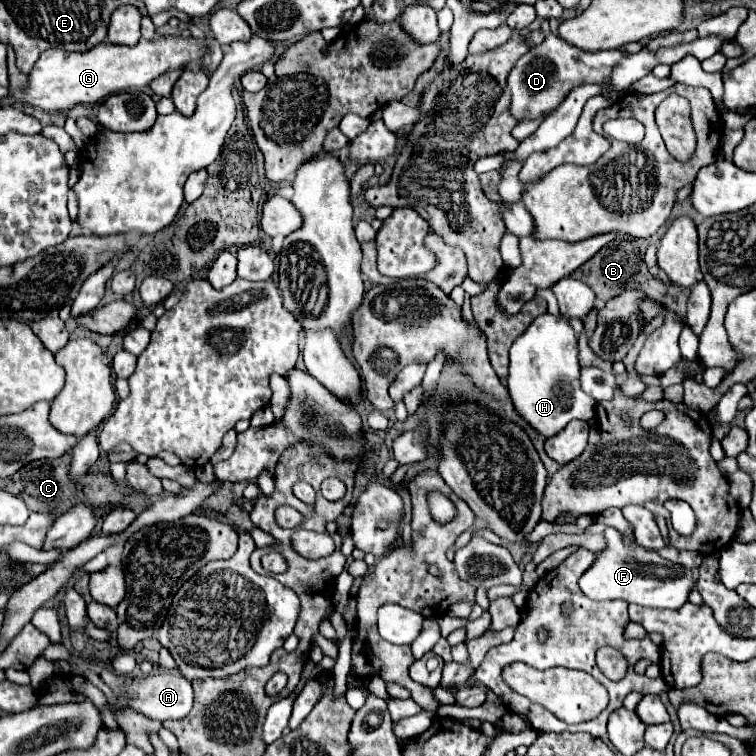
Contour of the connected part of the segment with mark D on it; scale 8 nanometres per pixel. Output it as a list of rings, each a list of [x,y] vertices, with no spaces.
[[[542,21],[540,29],[546,33],[544,43],[532,47],[528,51],[528,55],[524,55],[508,75],[508,87],[512,91],[510,113],[518,121],[536,119],[542,113],[552,113],[562,103],[562,99],[568,95],[568,91],[582,83],[600,83],[600,85],[606,83],[612,73],[612,67],[628,55],[628,53],[622,53],[616,49],[614,51],[594,51],[594,53],[576,49],[570,43],[566,43],[550,33],[549,21]]]

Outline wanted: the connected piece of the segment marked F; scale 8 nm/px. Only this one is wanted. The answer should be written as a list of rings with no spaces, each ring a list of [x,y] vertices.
[[[606,527],[604,537],[608,541],[608,549],[600,551],[594,565],[580,577],[580,589],[588,599],[622,599],[626,603],[658,609],[680,609],[688,601],[690,591],[696,587],[692,569],[662,559],[656,551],[648,551],[640,545],[626,547],[620,533],[612,527]]]

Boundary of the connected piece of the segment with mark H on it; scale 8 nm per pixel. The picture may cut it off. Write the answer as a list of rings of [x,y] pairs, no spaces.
[[[544,313],[514,341],[510,349],[508,391],[516,411],[544,437],[554,437],[572,419],[590,421],[596,401],[580,389],[578,335],[564,315]]]

